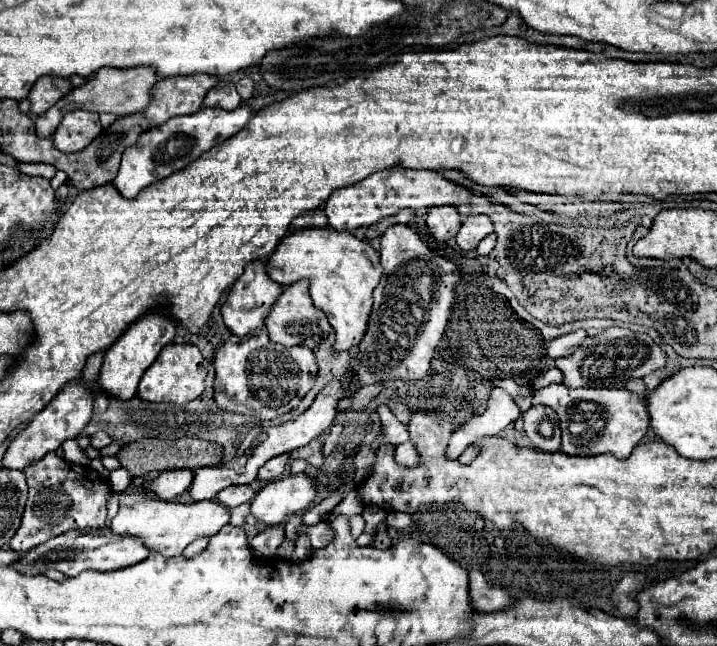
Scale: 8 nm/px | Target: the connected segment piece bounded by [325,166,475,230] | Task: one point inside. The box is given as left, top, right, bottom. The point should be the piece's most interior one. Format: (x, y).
(361, 205)

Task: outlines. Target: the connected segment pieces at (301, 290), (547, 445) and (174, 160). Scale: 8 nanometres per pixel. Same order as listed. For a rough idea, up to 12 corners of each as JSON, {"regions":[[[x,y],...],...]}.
{"regions":[[[307,280],[285,286],[265,330],[283,346],[317,350],[331,334]],[[531,406],[523,430],[533,446],[557,452],[559,418],[549,406]],[[207,108],[175,116],[125,148],[125,198],[235,136],[253,116]]]}

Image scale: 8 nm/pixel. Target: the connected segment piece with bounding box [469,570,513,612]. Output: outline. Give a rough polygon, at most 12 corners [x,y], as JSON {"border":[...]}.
{"border":[[471,570],[471,598],[479,612],[499,612],[511,606],[505,590],[487,584]]}

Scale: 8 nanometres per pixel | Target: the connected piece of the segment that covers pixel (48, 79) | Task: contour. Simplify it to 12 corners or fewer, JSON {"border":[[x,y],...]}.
{"border":[[41,76],[29,92],[31,112],[47,112],[71,90],[59,76]]}

